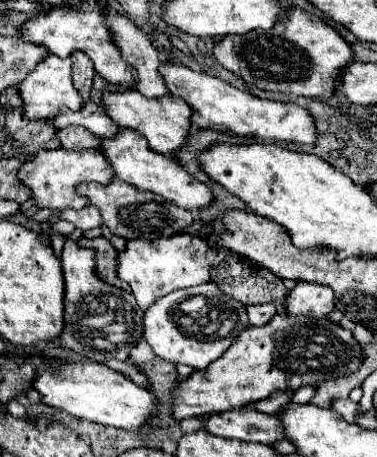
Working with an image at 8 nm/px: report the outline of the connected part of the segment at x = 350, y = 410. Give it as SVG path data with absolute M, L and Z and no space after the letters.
M348 398L336 400L336 402L332 404L332 408L338 412L340 418L346 418L350 423L355 423L356 418L360 416L360 406L358 406L356 402L348 400Z

